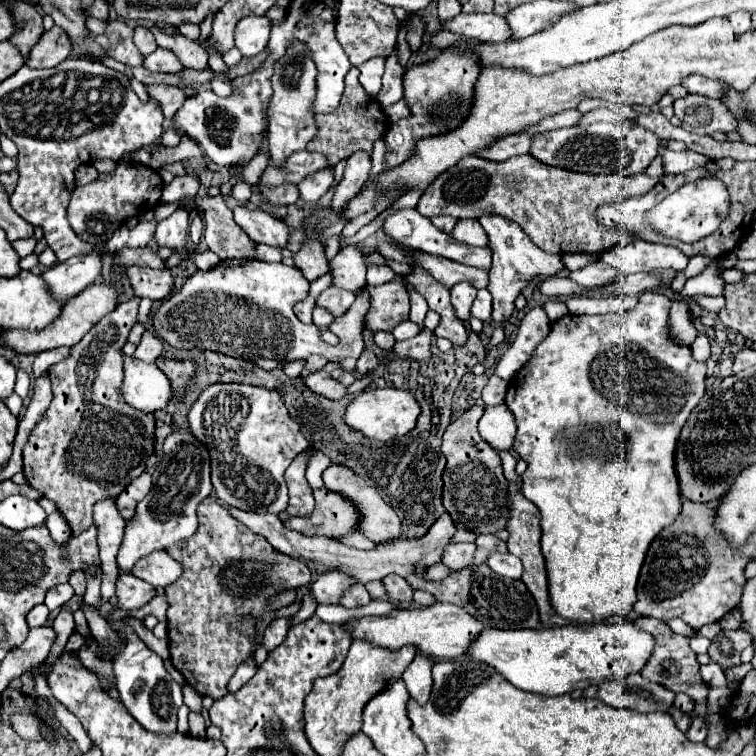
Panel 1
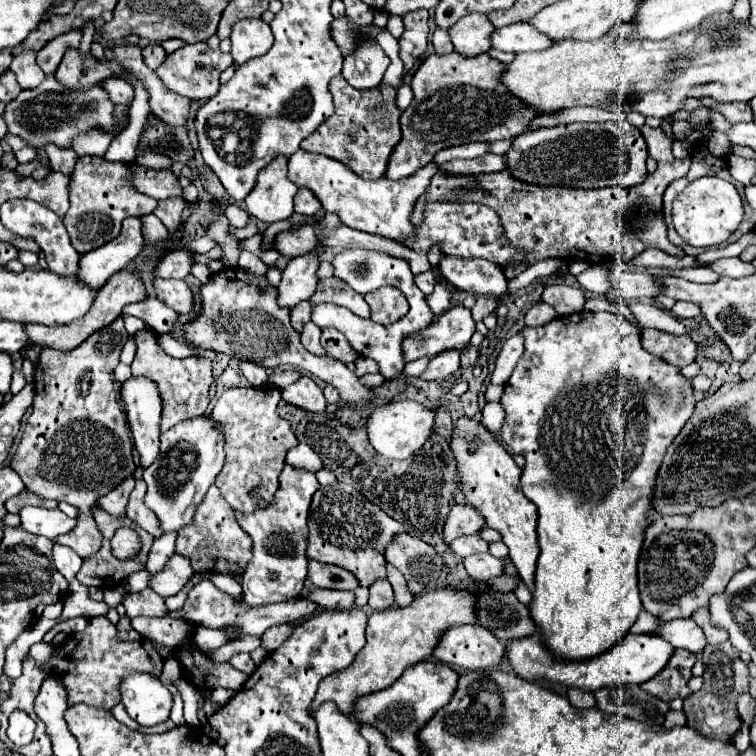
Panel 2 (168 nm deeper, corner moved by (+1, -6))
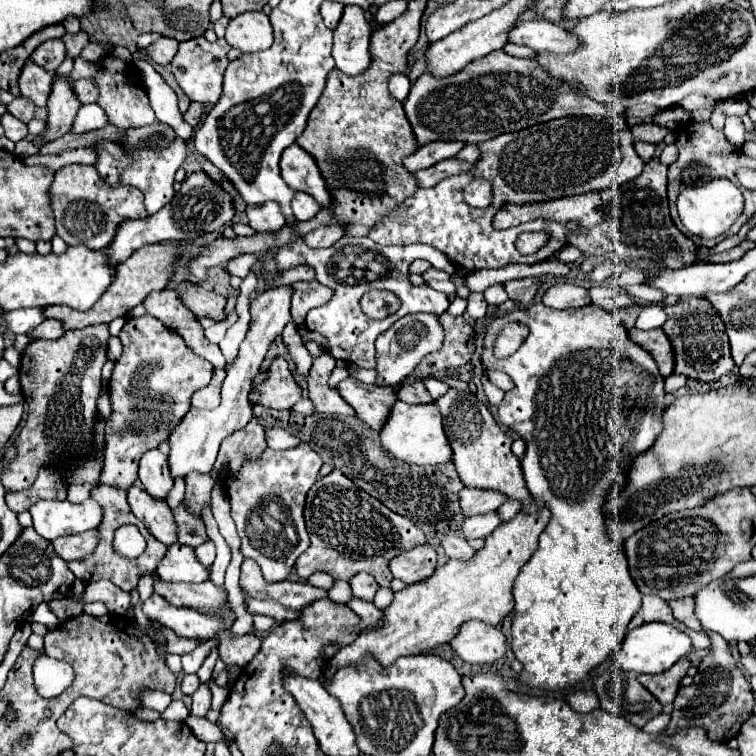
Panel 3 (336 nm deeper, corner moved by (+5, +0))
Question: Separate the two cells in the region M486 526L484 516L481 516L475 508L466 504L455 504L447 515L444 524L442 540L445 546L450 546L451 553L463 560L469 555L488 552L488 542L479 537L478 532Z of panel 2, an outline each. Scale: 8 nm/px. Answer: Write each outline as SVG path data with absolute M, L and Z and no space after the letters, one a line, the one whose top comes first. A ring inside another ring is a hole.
M455 504L447 515L442 540L450 546L458 537L478 534L486 526L484 516L466 504Z
M478 534L456 538L455 541L452 541L450 549L452 550L451 553L461 560L469 555L486 553L489 550L488 542L482 540Z

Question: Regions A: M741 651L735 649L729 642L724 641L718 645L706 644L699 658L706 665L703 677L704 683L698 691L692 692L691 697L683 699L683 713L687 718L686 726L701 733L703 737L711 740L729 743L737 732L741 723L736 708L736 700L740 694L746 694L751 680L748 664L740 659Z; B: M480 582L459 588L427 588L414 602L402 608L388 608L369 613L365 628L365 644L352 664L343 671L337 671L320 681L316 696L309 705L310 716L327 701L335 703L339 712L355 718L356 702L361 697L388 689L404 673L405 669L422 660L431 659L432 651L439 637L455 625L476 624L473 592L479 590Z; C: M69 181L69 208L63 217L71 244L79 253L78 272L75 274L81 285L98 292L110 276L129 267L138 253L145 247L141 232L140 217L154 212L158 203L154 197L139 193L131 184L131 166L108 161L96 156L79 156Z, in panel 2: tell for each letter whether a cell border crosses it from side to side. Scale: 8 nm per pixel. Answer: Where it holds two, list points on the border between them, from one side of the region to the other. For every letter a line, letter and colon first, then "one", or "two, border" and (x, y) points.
A: one
B: one
C: two, border (139, 217), (135, 215), (128, 216), (121, 223), (120, 231), (116, 236), (79, 256)

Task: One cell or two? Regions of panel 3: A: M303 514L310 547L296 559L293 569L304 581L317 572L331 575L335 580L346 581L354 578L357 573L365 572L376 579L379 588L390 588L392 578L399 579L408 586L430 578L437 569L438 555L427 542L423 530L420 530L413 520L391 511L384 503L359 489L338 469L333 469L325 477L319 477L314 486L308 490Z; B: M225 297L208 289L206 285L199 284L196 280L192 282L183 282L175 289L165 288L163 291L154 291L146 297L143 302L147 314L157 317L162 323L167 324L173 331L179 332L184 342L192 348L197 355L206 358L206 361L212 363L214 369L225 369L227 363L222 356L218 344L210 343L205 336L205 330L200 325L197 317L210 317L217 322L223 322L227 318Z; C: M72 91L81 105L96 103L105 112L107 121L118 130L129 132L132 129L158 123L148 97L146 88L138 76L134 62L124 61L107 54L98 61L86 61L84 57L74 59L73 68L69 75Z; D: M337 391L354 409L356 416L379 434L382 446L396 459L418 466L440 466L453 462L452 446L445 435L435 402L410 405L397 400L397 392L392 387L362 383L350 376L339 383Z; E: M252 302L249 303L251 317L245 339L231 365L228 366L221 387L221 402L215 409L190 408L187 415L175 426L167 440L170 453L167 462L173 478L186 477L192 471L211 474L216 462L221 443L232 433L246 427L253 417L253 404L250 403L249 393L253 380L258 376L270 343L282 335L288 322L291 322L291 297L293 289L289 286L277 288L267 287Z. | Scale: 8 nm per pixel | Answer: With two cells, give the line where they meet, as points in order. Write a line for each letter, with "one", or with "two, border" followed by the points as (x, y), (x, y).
A: two, border (427, 543), (414, 546), (395, 556), (388, 564), (392, 577)
B: two, border (175, 289), (184, 305), (196, 317)
C: two, border (71, 82), (77, 78), (89, 78), (97, 86), (98, 93), (95, 102)
D: two, border (397, 400), (391, 406), (380, 434)
E: one

